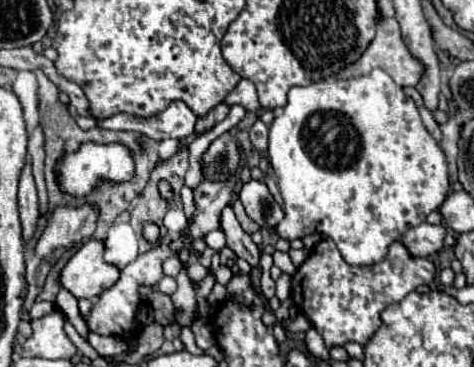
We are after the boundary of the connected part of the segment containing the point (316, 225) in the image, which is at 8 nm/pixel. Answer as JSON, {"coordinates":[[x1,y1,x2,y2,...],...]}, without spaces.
{"coordinates":[[372,69,364,77,346,81,324,79,306,87,292,87,286,107,280,109,270,125,268,155,278,177,286,215,276,233,286,241,310,233,330,237,350,265,382,261,388,245,398,241,404,231,426,221,442,205,450,189,442,149,424,129,414,101,382,69]]}

